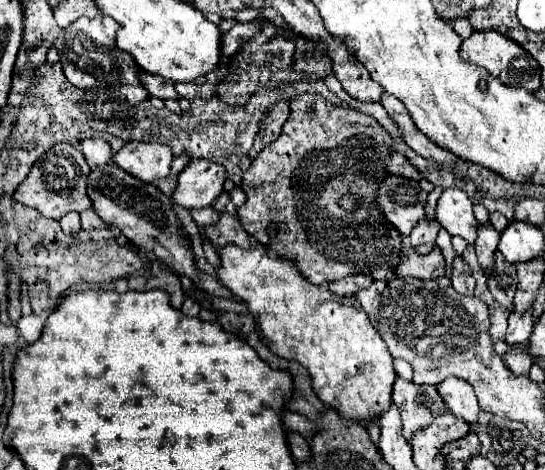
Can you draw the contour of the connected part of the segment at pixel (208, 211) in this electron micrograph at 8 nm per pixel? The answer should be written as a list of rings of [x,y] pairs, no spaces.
[[[210,206],[208,208],[200,208],[200,210],[190,210],[190,214],[192,214],[192,220],[196,222],[196,226],[200,226],[200,228],[204,228],[206,224],[212,224],[220,216]]]

